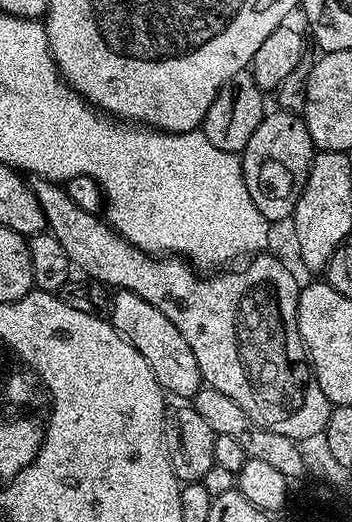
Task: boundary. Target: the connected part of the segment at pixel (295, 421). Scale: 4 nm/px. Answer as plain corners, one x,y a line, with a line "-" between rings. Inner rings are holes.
33,177
30,185
34,196
38,196
38,204
42,204
47,233
53,234
58,244
62,244
66,256
70,256
70,264
81,275
102,282
109,288
129,290
142,296
146,304
154,304
154,308
164,313
170,324
182,332
186,344
190,344
194,360
198,360
198,368
207,385
222,392
222,396
230,396
230,400
234,400
234,404
238,404
238,408
242,408
242,412
246,412
255,425
278,432
278,436
305,440
319,439
325,433
333,404
318,384
312,363
308,360
308,349
304,347
298,332
296,313
302,286
296,283
295,276
272,252
261,252
239,268
228,268
205,276
179,256
157,256
139,250
109,226
103,217
82,212
82,208
70,200
67,189
61,183

